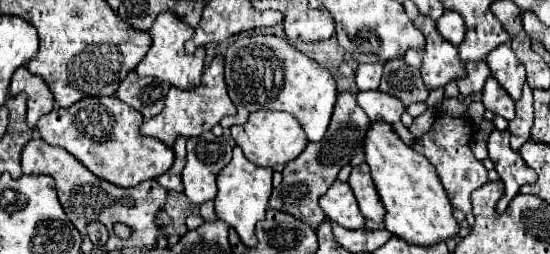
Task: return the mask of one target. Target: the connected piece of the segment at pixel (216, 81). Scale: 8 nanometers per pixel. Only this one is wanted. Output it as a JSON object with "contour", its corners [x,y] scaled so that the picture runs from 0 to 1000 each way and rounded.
{"contour":[[[393,220],[382,244],[382,260],[371,268],[364,339],[356,354],[309,346],[309,362],[302,370],[298,433],[287,457],[273,465],[273,472],[262,472],[255,520],[262,535],[280,535],[280,543],[295,551],[302,575],[316,575],[324,535],[335,535],[335,543],[360,535],[367,520],[385,512],[407,457],[425,457],[425,449],[429,449],[429,417],[415,386],[411,323],[407,323],[407,228]]]}

